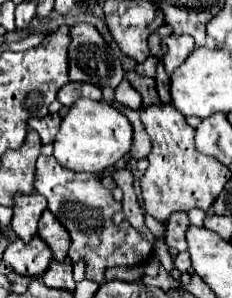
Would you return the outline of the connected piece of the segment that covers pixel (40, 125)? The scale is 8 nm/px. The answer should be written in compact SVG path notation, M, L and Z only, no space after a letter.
M48 114L44 118L32 118L28 120L28 128L36 130L42 138L42 144L50 144L60 128L60 116L58 114Z

